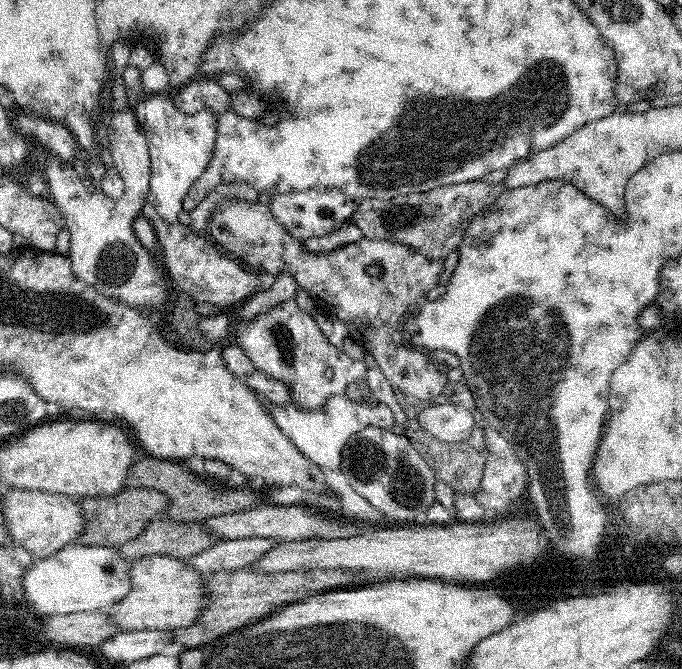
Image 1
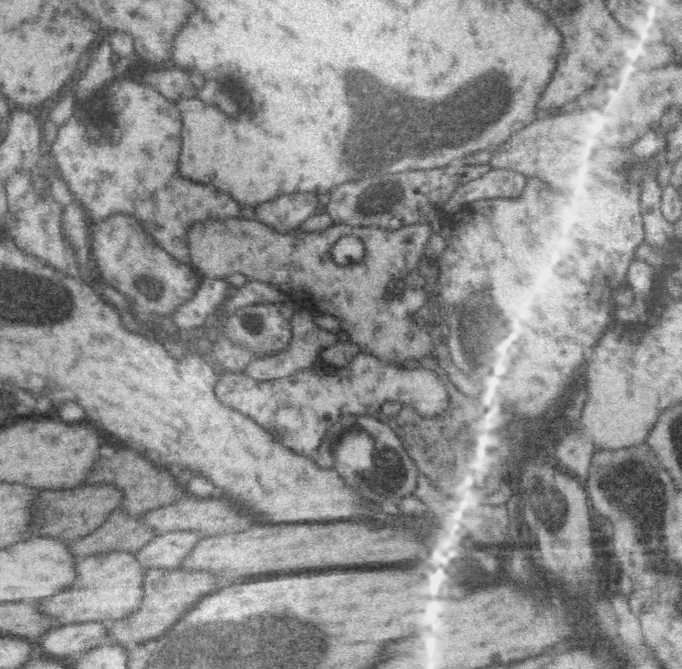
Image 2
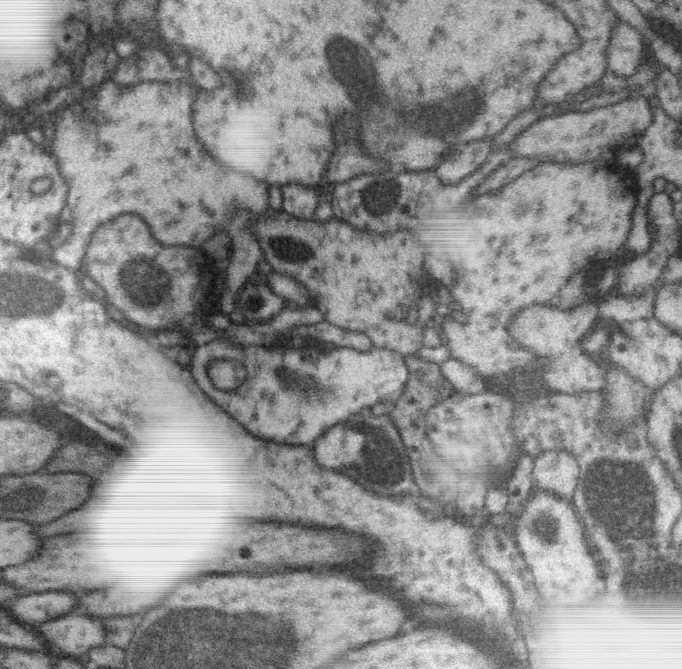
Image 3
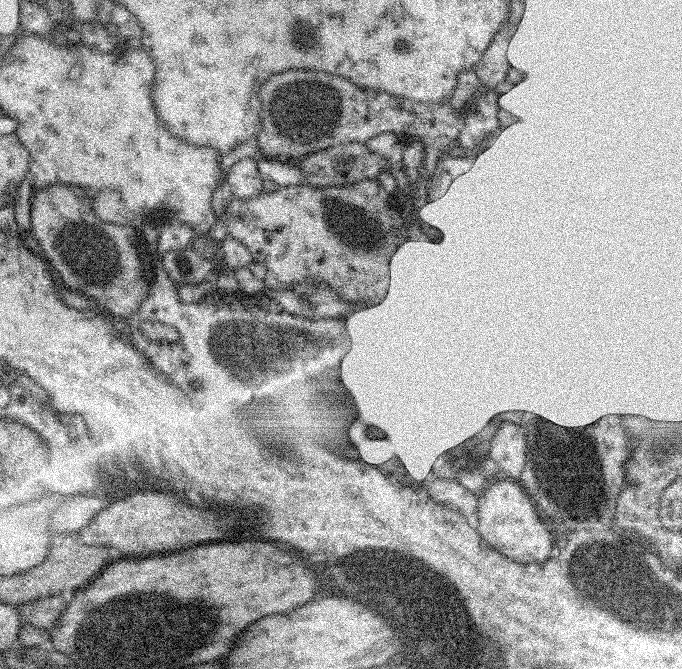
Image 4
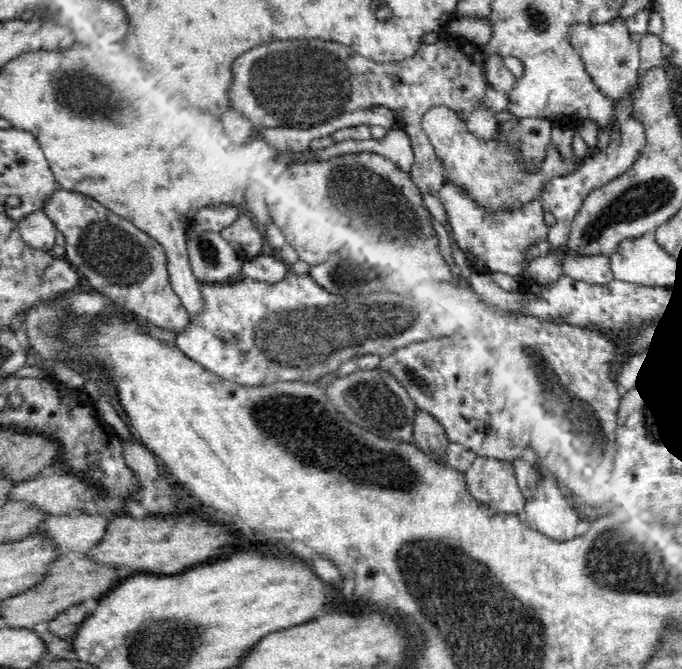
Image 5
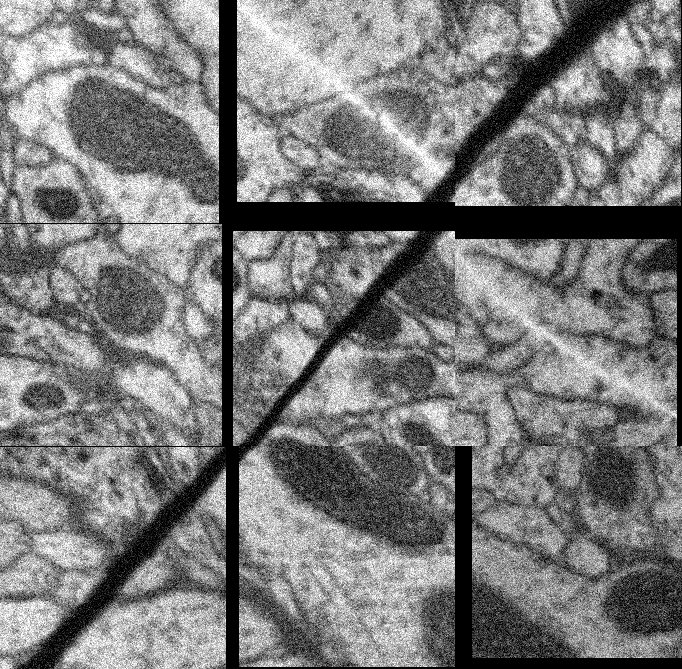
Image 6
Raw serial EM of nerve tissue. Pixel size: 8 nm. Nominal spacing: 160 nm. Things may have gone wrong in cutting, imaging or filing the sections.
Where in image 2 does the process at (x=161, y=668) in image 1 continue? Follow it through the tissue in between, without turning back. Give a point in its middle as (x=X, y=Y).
(x=111, y=665)

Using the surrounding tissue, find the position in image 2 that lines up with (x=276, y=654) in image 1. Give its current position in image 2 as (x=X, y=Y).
(x=229, y=642)

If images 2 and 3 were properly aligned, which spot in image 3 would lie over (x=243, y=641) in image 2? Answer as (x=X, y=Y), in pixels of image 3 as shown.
(x=252, y=625)

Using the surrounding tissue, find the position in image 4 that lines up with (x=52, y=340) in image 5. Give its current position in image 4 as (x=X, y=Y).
(x=17, y=338)

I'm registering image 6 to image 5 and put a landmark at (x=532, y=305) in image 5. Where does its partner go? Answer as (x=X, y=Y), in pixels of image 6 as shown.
(x=565, y=373)

